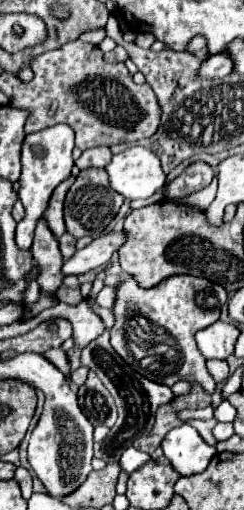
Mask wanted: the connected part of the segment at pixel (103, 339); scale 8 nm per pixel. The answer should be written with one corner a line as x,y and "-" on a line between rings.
94,280
94,286
90,290
90,296
88,296
88,302
92,306
92,310
102,318
106,330
102,332
102,336
98,336
96,340
92,340
84,350
82,350
82,366
90,368
92,372
96,372
96,376
104,382
104,386
108,388
108,392
114,396
116,400
116,406
118,406
118,420
116,424
110,428
110,434
94,446
94,456
96,458
102,458
104,462
118,462
122,452
132,446
132,442
142,436
146,432
146,426
154,422
154,412
160,404
166,404
174,398
172,390
168,386
162,386
162,384
154,384
150,382
148,378
144,378
142,374
138,374
136,370
132,370
116,352
114,348
110,346
108,338
110,338
110,328
114,326
114,312
112,310
106,310
106,308
100,308
96,304
96,294
104,288
104,282
102,280

